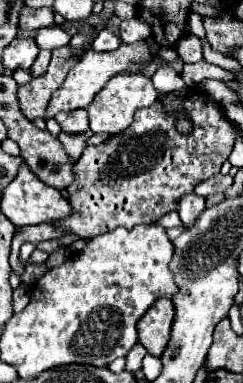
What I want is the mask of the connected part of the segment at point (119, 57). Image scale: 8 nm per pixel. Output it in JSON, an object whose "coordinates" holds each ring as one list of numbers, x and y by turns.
{"coordinates":[[136,41,134,45,120,45,114,51,106,51,106,53,98,53,88,49,82,59,70,69,70,73,66,75,62,87,52,95,50,105,46,109,46,119,54,117,60,111,74,111,74,109,86,109,90,105,90,99,94,99,94,95,108,83,110,77,114,77,116,73,122,71,140,71,144,63,148,63,152,59,152,53,148,49,146,41]]}

